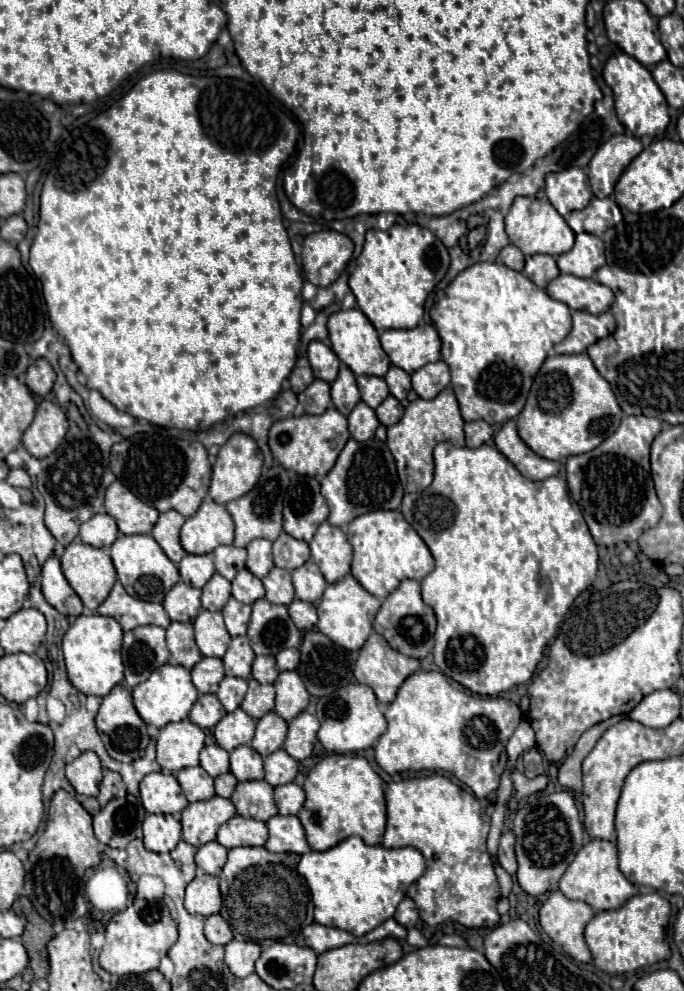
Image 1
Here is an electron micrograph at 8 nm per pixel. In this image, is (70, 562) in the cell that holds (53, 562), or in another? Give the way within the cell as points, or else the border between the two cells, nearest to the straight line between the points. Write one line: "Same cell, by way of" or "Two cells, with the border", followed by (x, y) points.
Two cells, with the border (59, 554), (63, 574), (71, 588), (73, 588), (81, 602), (83, 602), (85, 612)

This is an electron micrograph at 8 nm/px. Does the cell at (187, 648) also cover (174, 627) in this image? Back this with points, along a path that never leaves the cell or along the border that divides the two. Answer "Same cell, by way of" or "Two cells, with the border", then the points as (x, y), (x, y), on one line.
Same cell, by way of (187, 645)

